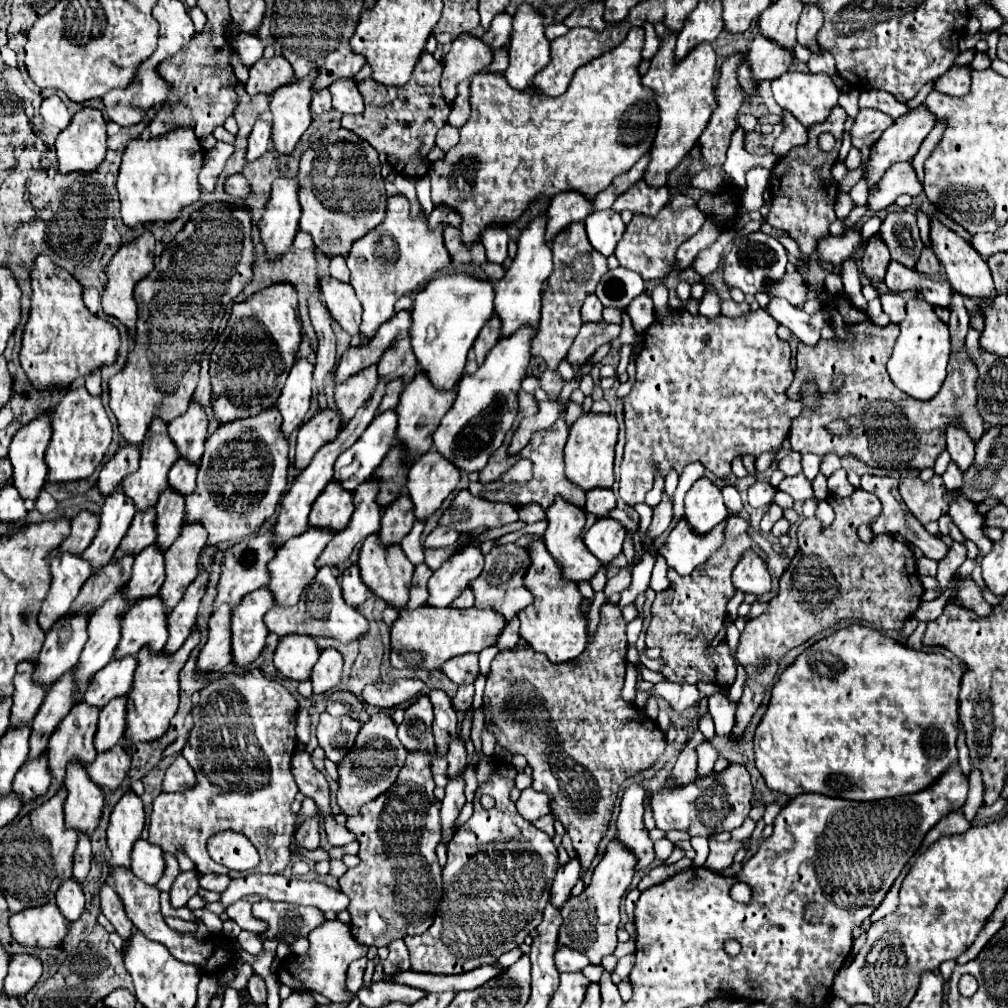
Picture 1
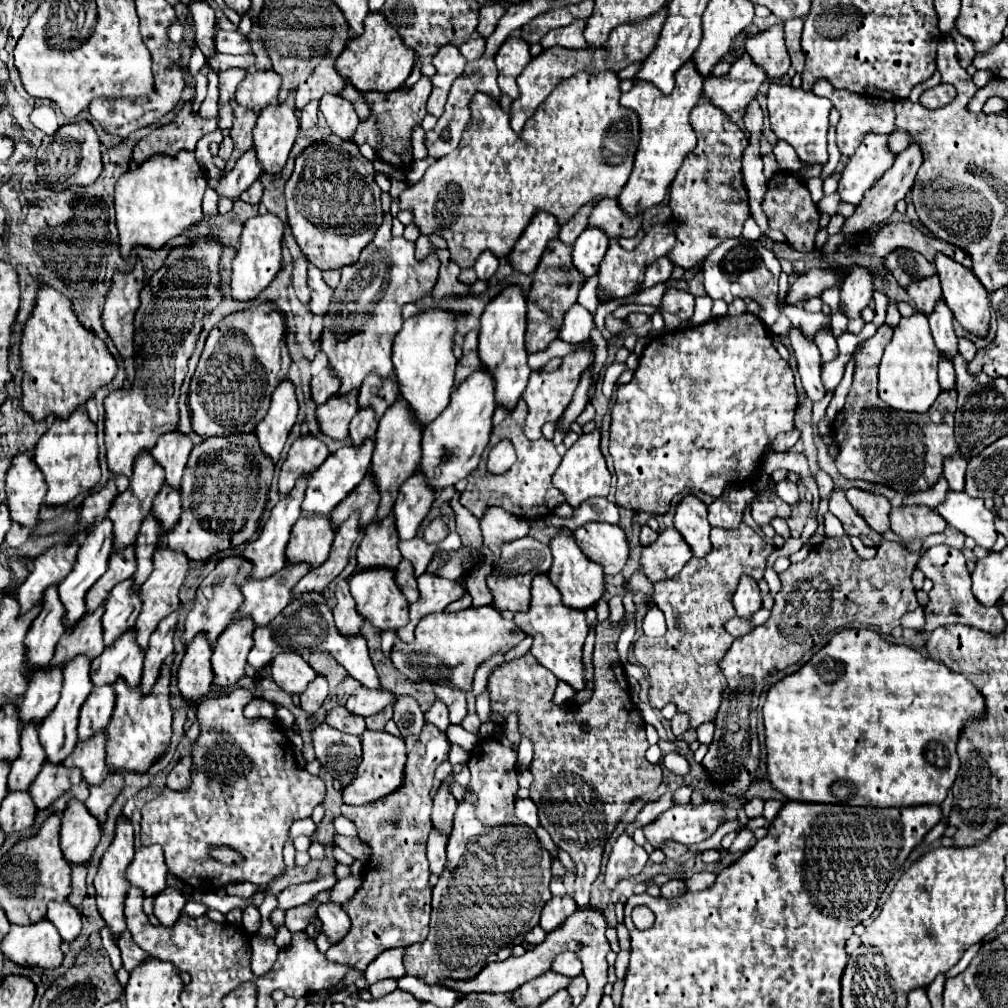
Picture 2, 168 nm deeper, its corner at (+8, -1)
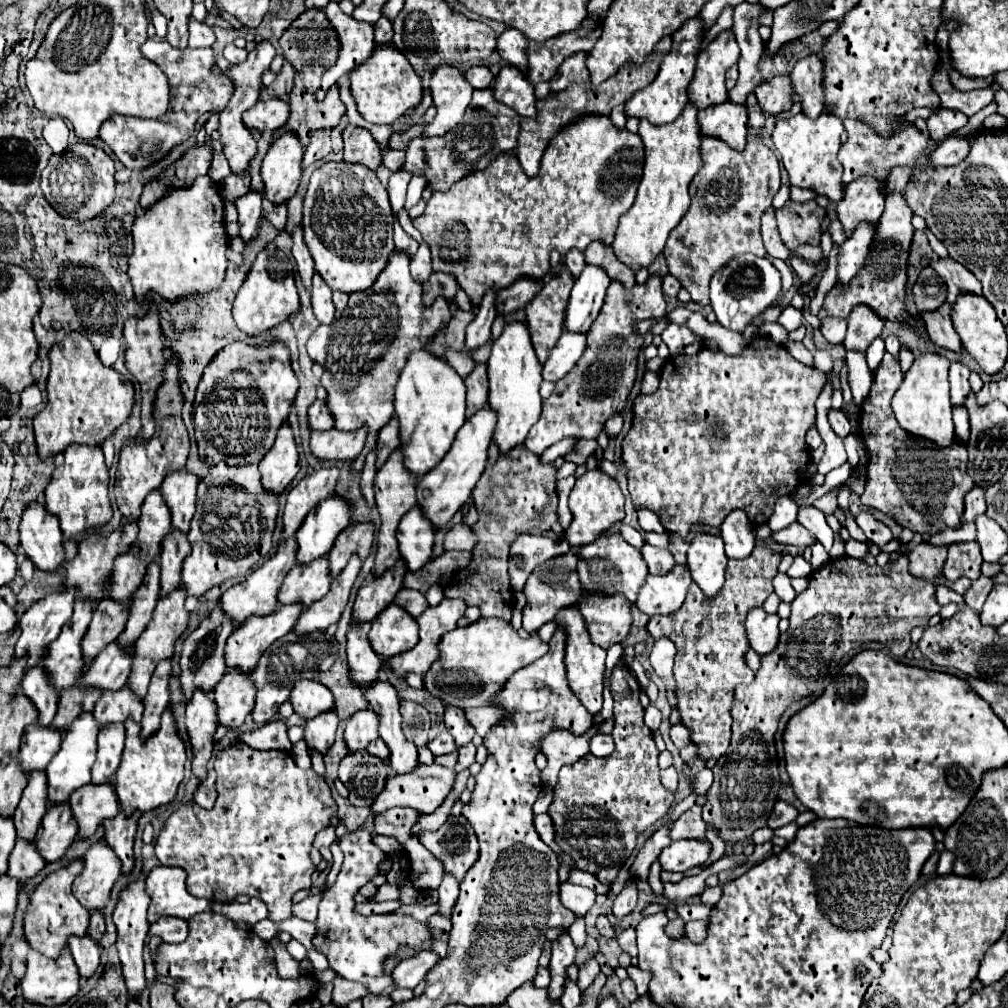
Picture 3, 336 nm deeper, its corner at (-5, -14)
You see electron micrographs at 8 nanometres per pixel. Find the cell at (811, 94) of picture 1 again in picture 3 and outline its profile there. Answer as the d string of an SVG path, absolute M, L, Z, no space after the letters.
M799 112L795 116L791 116L789 120L779 120L775 130L773 130L773 142L775 142L775 148L777 152L781 154L781 162L783 166L787 168L789 172L789 184L791 186L801 186L801 188L811 188L815 190L817 194L825 194L829 196L829 200L841 200L843 196L843 182L841 182L841 176L843 176L843 166L841 162L837 160L837 152L841 148L841 136L843 132L843 122L841 118L833 116L833 114L819 114L819 118L811 120L807 118L807 114Z

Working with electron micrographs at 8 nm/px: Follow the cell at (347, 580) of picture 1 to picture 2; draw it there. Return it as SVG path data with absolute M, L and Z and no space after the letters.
M340 581L336 587L336 605L332 609L336 629L344 637L354 637L362 627L362 617L356 613L356 601L348 589L348 581Z

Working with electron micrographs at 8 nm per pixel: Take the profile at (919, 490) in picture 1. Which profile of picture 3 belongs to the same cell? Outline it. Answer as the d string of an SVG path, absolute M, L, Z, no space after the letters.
M921 542L921 544L915 544L913 550L909 550L907 558L911 562L909 570L913 576L933 578L935 584L945 584L953 588L953 582L945 582L941 578L941 568L947 558L947 546L935 546L929 542Z

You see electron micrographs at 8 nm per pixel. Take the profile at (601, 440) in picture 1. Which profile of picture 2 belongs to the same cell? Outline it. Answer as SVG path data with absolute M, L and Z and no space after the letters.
M598 431L580 435L580 439L562 457L560 467L552 475L552 483L556 489L562 491L566 503L574 509L580 507L588 497L606 497L610 493L610 471L606 467L604 455L600 451L600 433Z

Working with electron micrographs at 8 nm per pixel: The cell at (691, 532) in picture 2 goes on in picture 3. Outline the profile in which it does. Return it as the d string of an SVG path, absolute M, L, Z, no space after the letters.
M697 532L687 550L687 564L699 588L709 598L715 596L725 582L725 566L727 566L725 544L721 536Z

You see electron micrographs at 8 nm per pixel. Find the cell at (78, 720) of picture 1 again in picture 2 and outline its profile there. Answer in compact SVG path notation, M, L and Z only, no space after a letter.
M48 761L44 763L42 771L30 785L28 793L36 805L38 811L48 809L60 795L70 791L72 785L78 785L82 781L80 769L68 769L64 765L50 765Z

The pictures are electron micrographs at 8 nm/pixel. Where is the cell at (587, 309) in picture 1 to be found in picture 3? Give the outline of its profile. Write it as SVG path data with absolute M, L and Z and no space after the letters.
M565 330L559 338L553 354L549 354L549 362L543 364L543 378L557 382L563 378L581 358L587 348L587 334L585 332L569 332Z

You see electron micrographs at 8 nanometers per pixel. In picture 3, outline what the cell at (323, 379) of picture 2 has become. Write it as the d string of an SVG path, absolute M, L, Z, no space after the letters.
M317 400L311 408L309 408L309 424L313 430L321 430L321 428L333 428L333 414L327 406L325 400Z

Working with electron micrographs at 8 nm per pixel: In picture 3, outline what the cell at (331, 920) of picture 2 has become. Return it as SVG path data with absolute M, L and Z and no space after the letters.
M349 832L341 840L341 850L345 854L345 862L335 884L323 894L317 916L317 934L313 938L313 946L319 948L327 958L329 966L341 974L343 978L363 982L371 994L379 994L383 988L391 986L391 976L383 976L383 960L397 950L401 942L413 948L429 948L429 930L425 930L423 922L415 922L413 918L399 918L391 914L375 914L375 916L359 916L353 912L353 896L357 890L369 882L377 874L377 866L385 854L373 846L369 832Z

